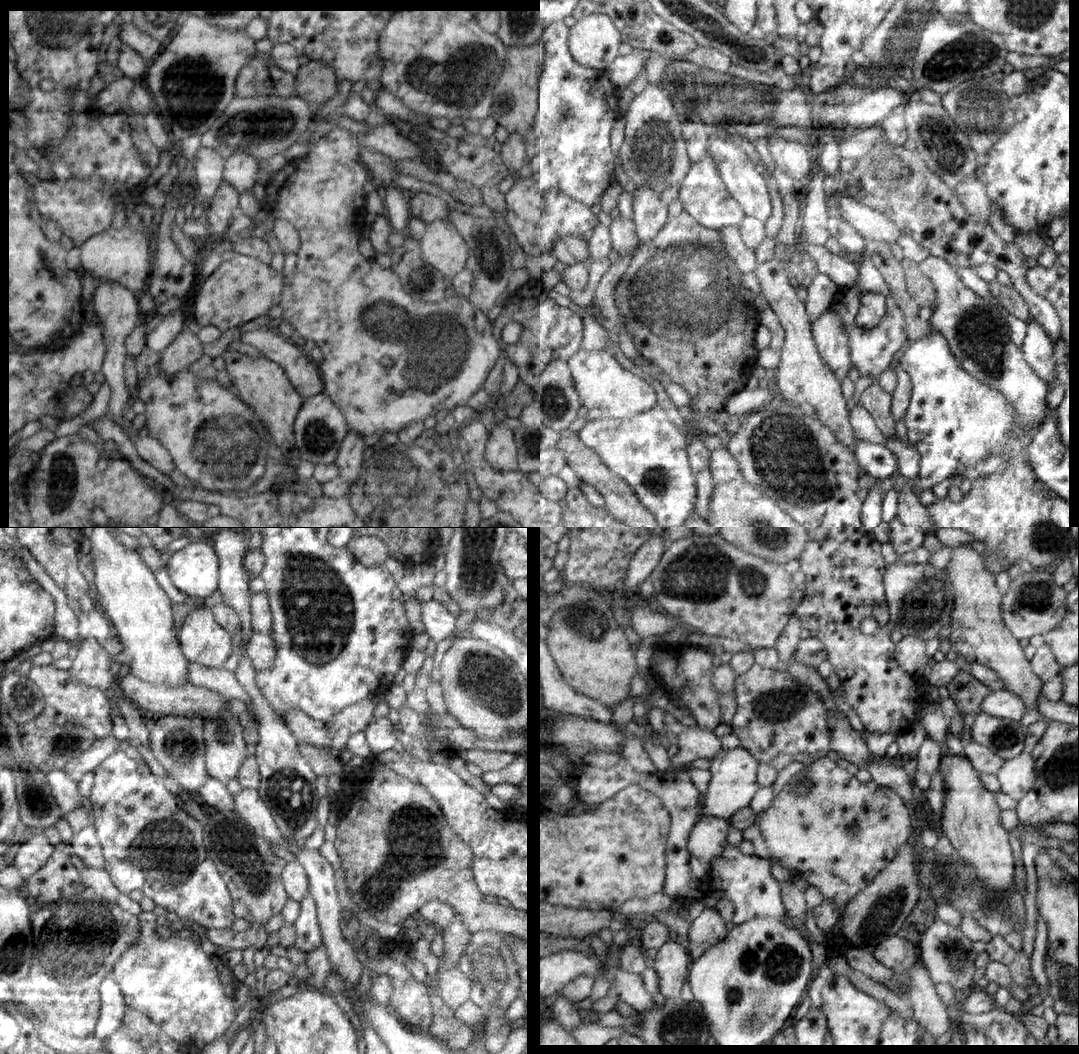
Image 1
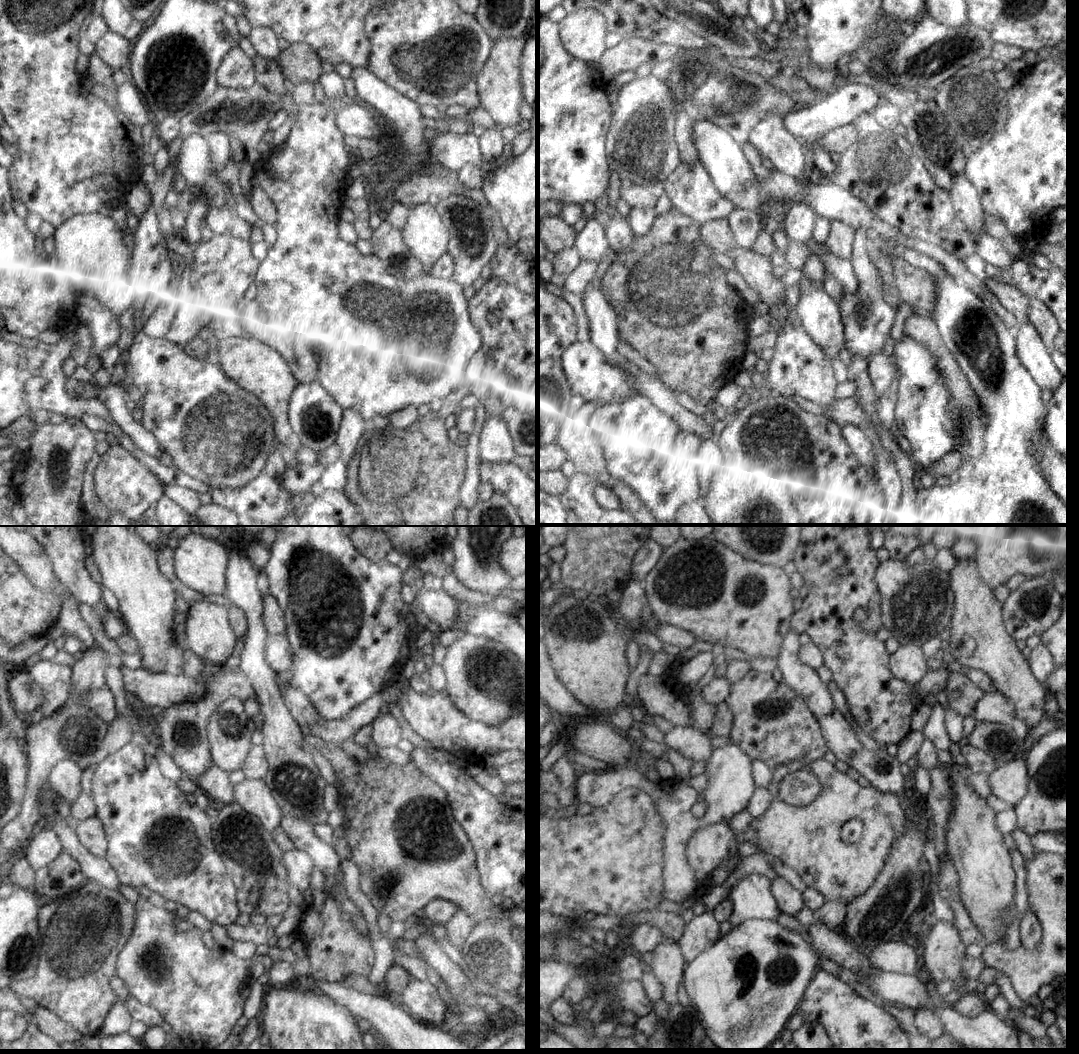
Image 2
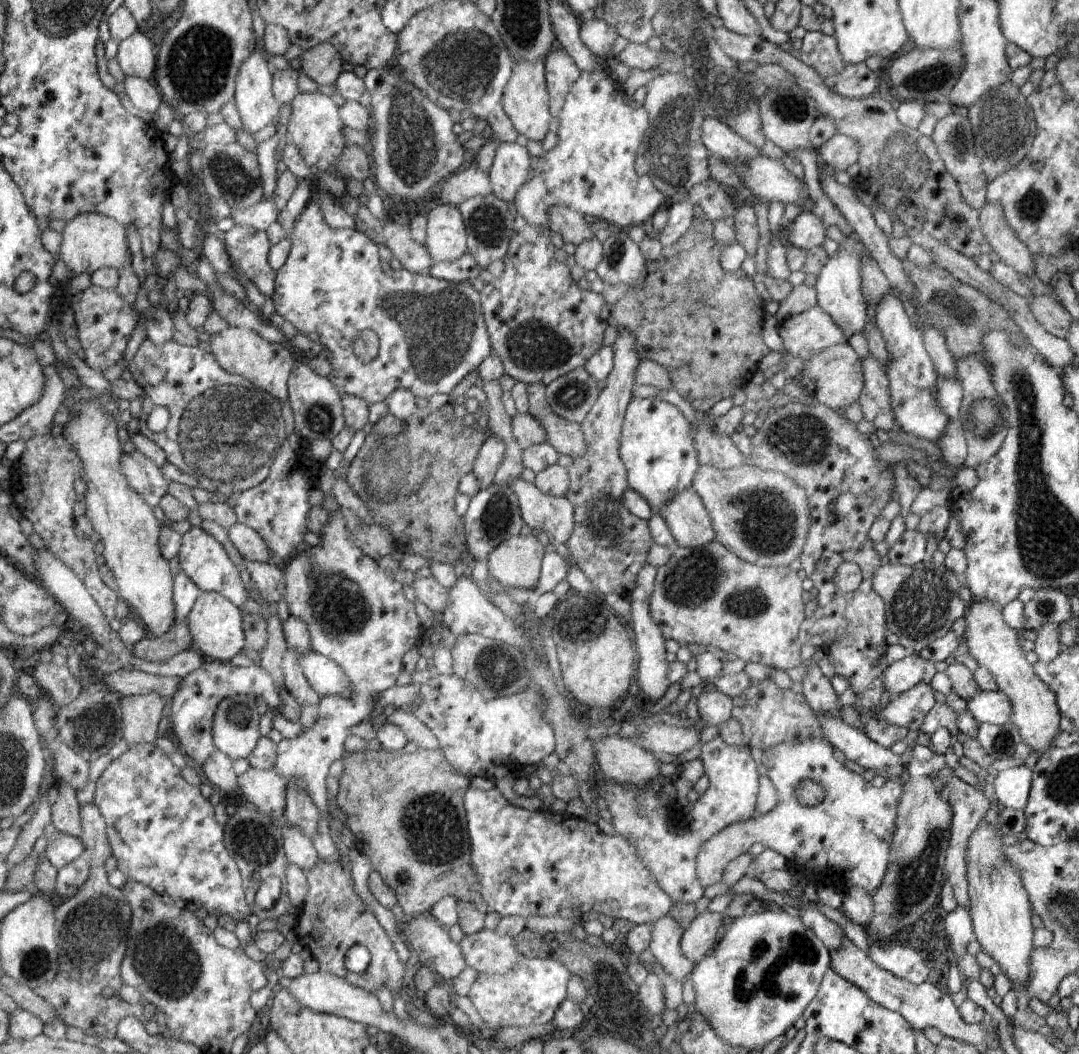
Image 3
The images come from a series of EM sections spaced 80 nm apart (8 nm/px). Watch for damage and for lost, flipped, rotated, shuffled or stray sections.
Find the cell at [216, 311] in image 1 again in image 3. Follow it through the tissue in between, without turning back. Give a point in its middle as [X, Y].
[248, 248]

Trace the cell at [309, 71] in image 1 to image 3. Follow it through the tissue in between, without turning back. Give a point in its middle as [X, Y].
[324, 64]

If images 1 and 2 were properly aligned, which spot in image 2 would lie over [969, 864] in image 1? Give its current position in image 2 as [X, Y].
[965, 869]

